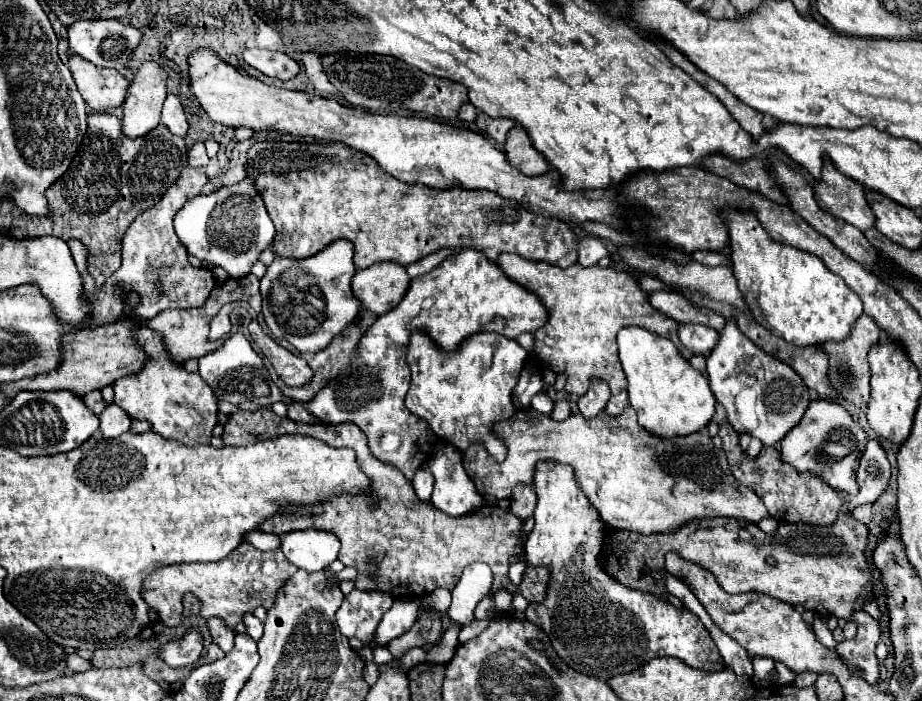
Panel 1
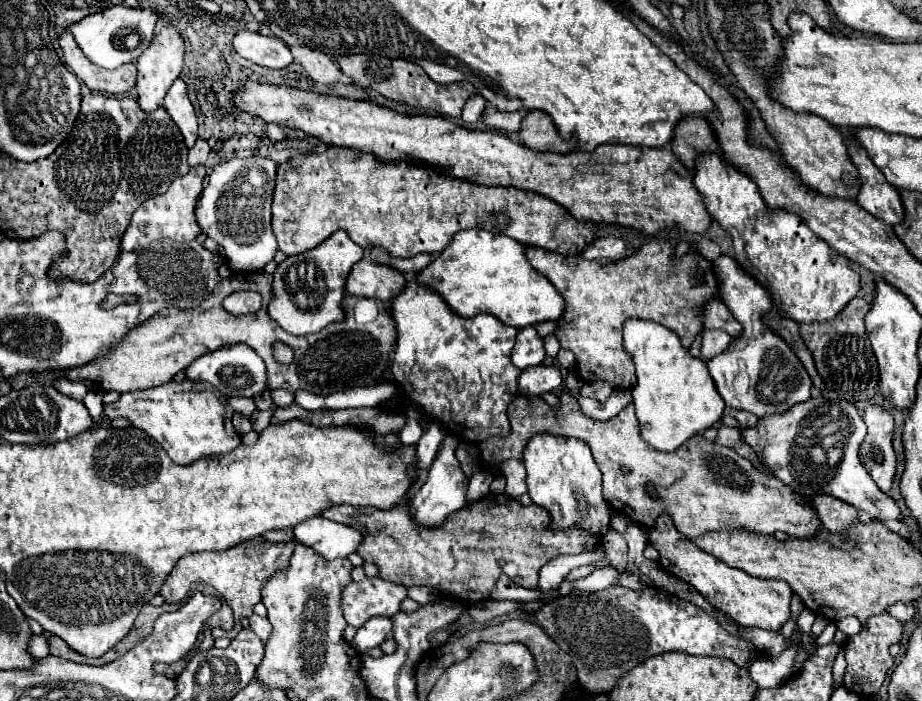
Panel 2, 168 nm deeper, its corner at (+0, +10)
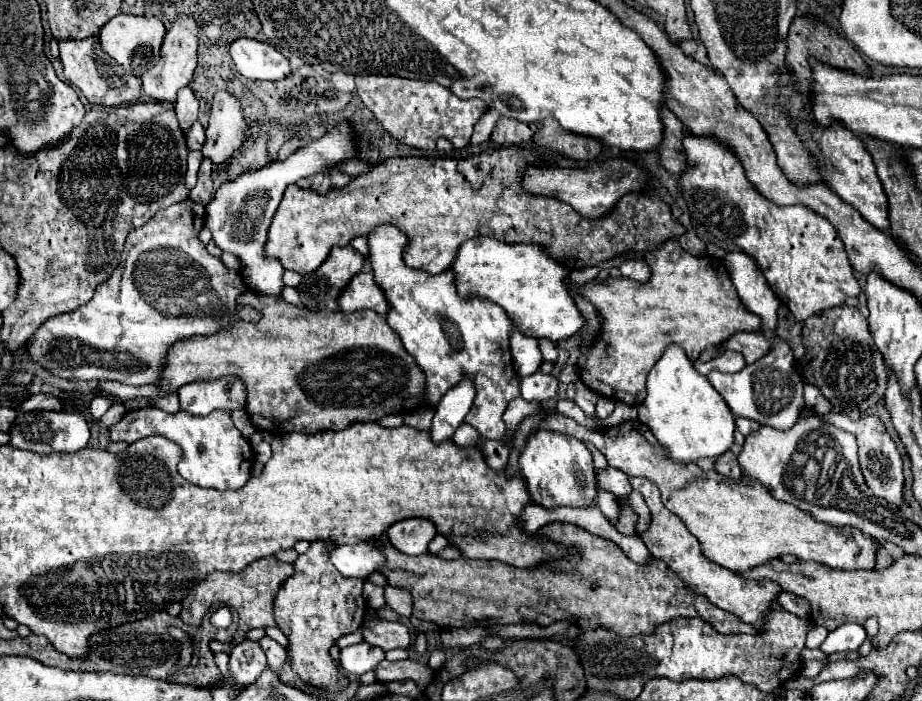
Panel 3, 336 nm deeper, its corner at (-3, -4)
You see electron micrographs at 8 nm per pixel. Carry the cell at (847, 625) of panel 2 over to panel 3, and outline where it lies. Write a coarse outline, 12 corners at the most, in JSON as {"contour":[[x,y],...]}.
{"contour":[[844,623],[820,645],[824,653],[856,651],[866,639],[858,623]]}

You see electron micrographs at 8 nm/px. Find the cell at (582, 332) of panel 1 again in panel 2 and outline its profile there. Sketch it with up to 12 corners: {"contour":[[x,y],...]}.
{"contour":[[649,241],[607,265],[537,247],[531,267],[563,293],[555,337],[583,381],[635,385],[625,319],[689,349],[711,261]]}

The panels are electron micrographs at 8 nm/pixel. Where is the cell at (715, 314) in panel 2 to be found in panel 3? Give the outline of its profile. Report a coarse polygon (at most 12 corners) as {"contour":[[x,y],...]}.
{"contour":[[758,331],[736,333],[726,347],[742,353],[746,365],[770,351]]}

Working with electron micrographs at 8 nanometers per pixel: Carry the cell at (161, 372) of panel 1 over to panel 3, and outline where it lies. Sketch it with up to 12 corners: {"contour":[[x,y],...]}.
{"contour":[[146,407],[112,441],[160,435],[180,445],[178,473],[226,491],[250,479],[254,453],[228,411],[194,417]]}

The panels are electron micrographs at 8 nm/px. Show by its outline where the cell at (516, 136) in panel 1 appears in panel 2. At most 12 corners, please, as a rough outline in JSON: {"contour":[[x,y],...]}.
{"contour":[[529,111],[519,137],[533,151],[569,153],[543,111]]}

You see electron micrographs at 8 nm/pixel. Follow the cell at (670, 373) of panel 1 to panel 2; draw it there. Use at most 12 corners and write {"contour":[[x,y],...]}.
{"contour":[[623,323],[641,437],[675,451],[725,409],[671,329]]}

